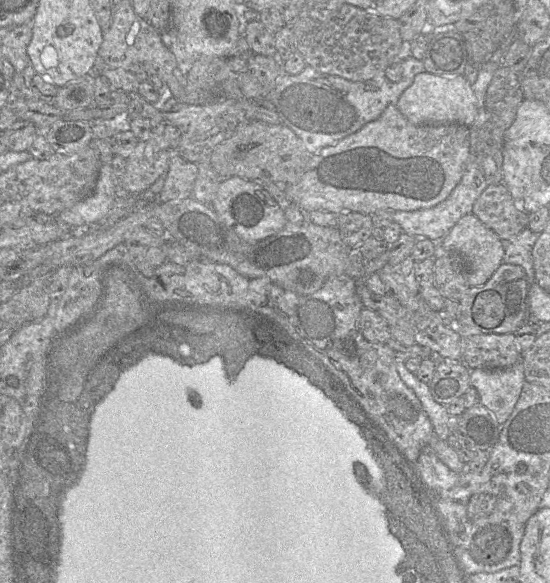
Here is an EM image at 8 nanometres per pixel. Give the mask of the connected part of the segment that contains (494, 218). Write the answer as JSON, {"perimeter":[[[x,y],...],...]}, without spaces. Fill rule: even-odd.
{"perimeter":[[[503,183],[487,185],[475,201],[472,214],[501,240],[508,239],[527,227],[529,216],[529,213],[515,204]]]}

